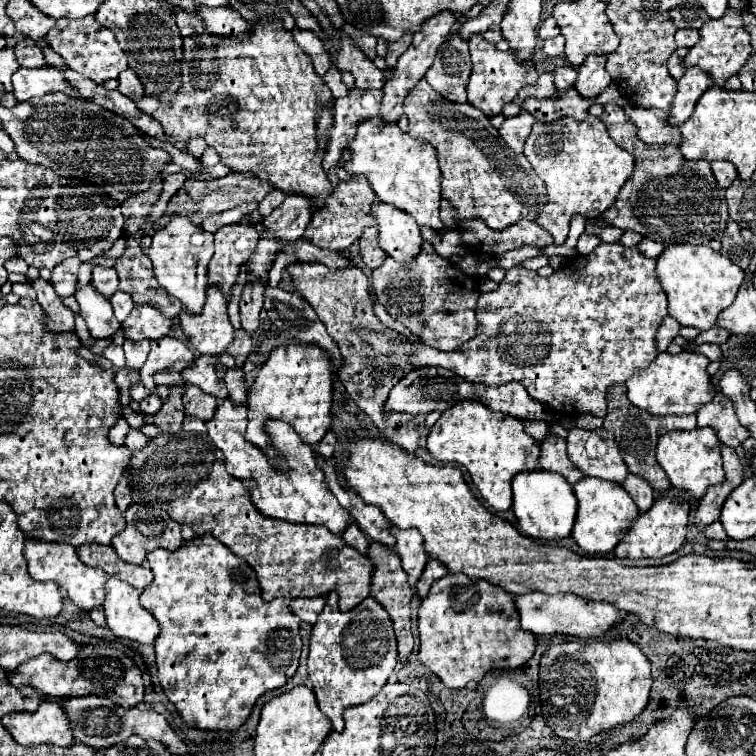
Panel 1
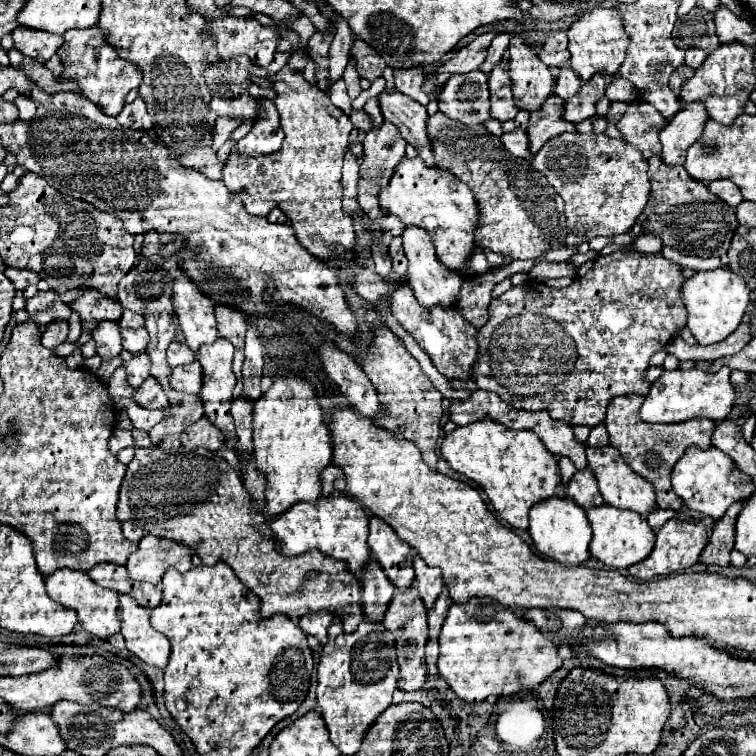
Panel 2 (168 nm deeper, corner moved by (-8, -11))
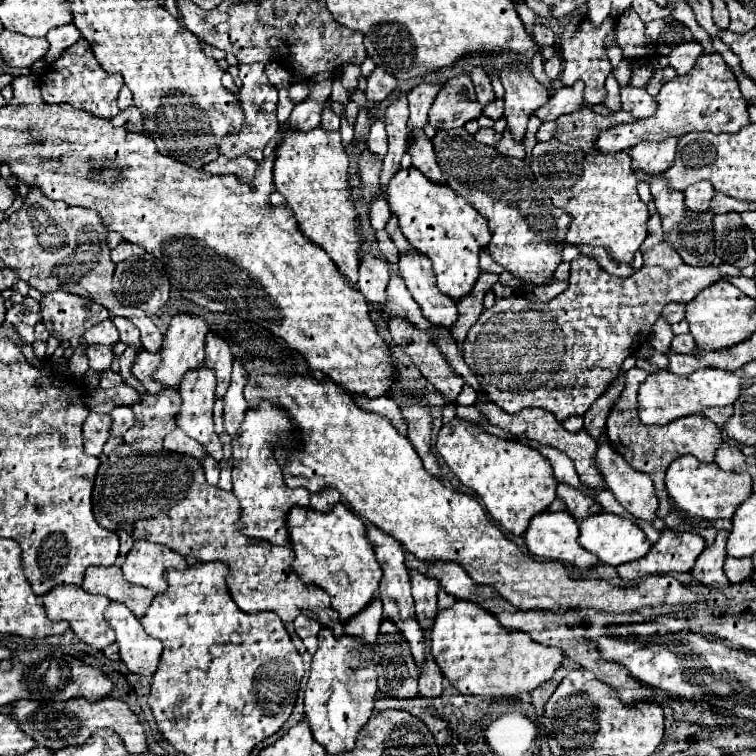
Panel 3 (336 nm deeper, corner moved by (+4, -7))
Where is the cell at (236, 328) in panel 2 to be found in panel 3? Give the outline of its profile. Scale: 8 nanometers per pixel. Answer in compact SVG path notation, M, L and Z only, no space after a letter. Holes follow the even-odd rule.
M212 330L206 336L206 364L208 364L208 368L212 368L216 372L216 378L218 378L216 396L222 398L230 386L232 352L230 352L230 344Z

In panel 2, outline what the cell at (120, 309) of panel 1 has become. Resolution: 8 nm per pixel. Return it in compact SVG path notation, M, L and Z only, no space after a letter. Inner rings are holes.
M124 310L122 320L118 324L120 324L120 328L142 328L144 316L138 314L138 312L132 312L132 310Z

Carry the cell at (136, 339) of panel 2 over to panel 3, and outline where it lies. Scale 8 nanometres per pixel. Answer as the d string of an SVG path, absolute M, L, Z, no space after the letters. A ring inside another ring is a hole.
M104 320L102 324L98 324L96 328L90 328L84 334L86 344L104 344L104 346L114 346L118 342L118 332L116 326L112 324L112 320Z

